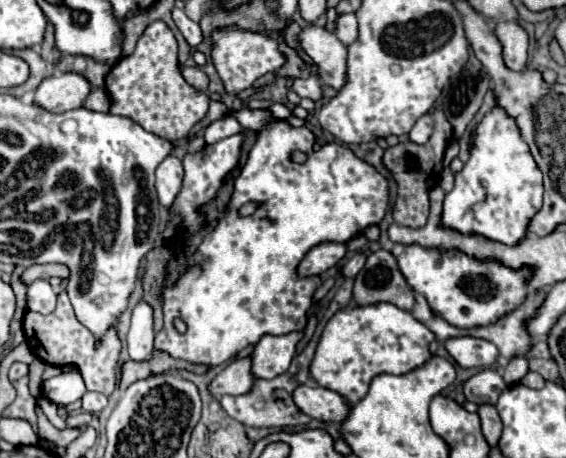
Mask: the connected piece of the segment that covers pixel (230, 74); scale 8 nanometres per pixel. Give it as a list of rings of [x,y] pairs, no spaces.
[[[215,30],[211,56],[213,56],[213,66],[217,68],[225,84],[225,90],[231,94],[239,94],[241,90],[251,88],[257,78],[281,68],[285,62],[285,58],[279,54],[277,42],[259,34],[245,32],[245,30]]]

